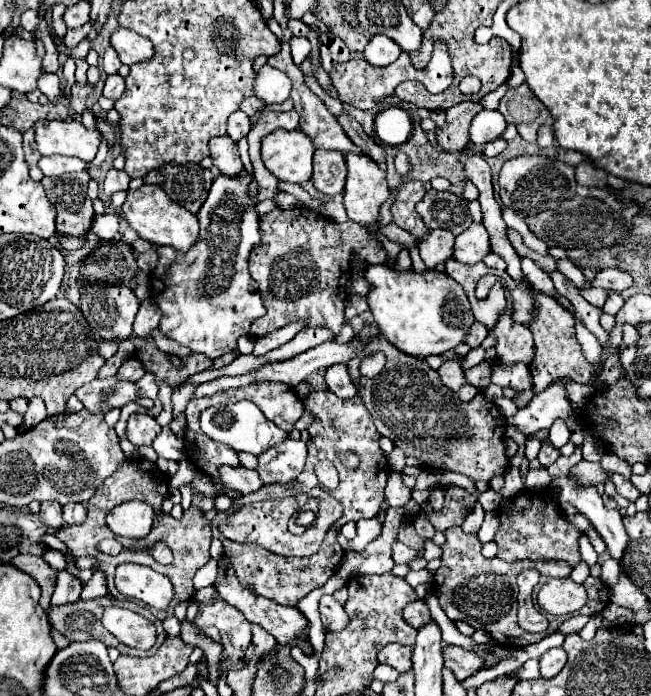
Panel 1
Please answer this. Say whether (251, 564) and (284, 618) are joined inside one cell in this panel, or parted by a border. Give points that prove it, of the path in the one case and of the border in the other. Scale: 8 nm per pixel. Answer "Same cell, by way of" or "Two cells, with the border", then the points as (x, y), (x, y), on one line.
Two cells, with the border (239, 581), (245, 588), (250, 588), (257, 596), (264, 596), (272, 601), (276, 601), (280, 605), (289, 606), (289, 608), (296, 606)

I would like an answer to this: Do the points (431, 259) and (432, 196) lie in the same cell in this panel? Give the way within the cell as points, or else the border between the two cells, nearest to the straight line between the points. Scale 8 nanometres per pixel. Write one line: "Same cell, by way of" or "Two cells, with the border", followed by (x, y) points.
Two cells, with the border (429, 230), (447, 229), (449, 232), (452, 232), (455, 236)

